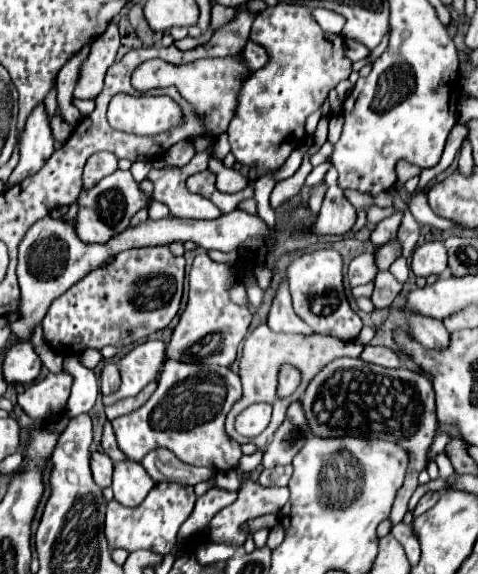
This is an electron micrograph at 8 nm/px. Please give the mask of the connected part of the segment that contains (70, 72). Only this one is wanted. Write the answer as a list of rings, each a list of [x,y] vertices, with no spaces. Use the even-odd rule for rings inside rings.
[[[89,40],[77,54],[73,54],[65,66],[59,70],[57,74],[57,102],[59,102],[59,108],[61,108],[61,116],[69,122],[69,124],[77,124],[81,120],[81,114],[77,112],[75,104],[73,104],[73,88],[77,86],[79,82],[79,72],[81,72],[81,66],[83,62],[87,60],[89,56],[89,50],[91,50],[91,42]]]

